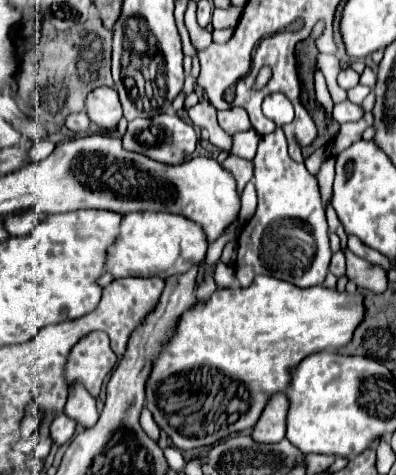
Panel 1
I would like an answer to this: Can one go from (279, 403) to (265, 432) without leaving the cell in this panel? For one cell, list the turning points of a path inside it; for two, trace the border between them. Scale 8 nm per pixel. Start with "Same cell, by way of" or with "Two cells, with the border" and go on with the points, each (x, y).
Same cell, by way of (271, 418)

